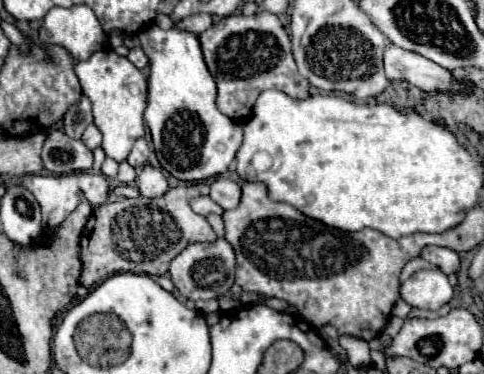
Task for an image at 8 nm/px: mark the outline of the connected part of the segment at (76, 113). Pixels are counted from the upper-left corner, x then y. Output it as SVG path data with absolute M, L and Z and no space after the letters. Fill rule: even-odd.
M81 96L79 102L75 102L63 116L63 130L71 138L81 138L83 130L93 122L91 114L91 102L87 96Z

